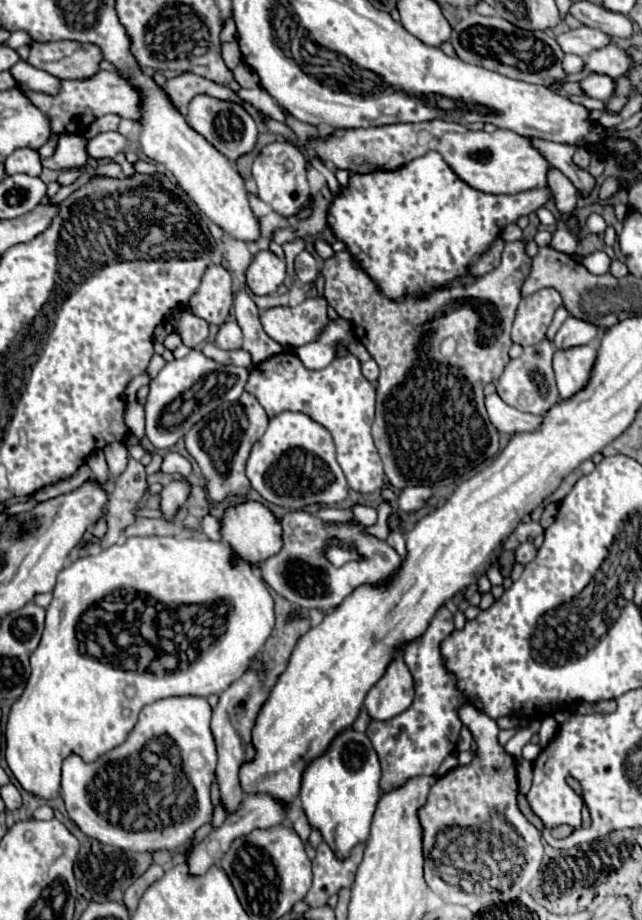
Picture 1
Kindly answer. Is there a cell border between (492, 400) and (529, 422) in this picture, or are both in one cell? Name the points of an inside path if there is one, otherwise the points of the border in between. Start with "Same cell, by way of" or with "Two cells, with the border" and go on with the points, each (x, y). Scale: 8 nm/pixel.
Same cell, by way of (522, 417)

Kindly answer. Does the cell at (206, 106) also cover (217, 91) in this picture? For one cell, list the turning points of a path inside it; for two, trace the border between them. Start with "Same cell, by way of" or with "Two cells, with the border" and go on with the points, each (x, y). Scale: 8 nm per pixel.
Two cells, with the border (185, 112), (188, 105), (194, 100), (194, 97), (208, 96), (220, 101), (231, 101), (242, 105), (261, 126)

